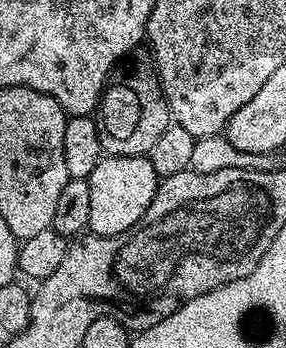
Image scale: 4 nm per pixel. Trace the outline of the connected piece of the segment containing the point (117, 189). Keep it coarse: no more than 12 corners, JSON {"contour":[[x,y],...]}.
{"contour":[[107,155],[87,180],[92,235],[120,235],[160,185],[150,158]]}

